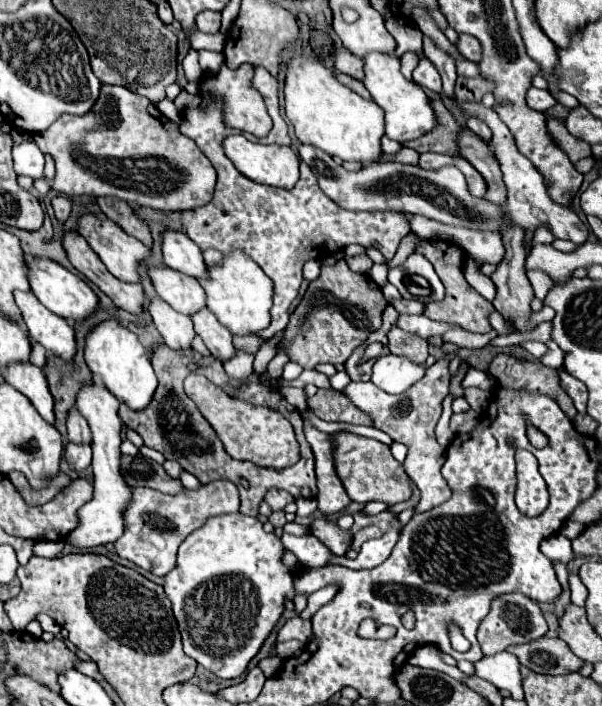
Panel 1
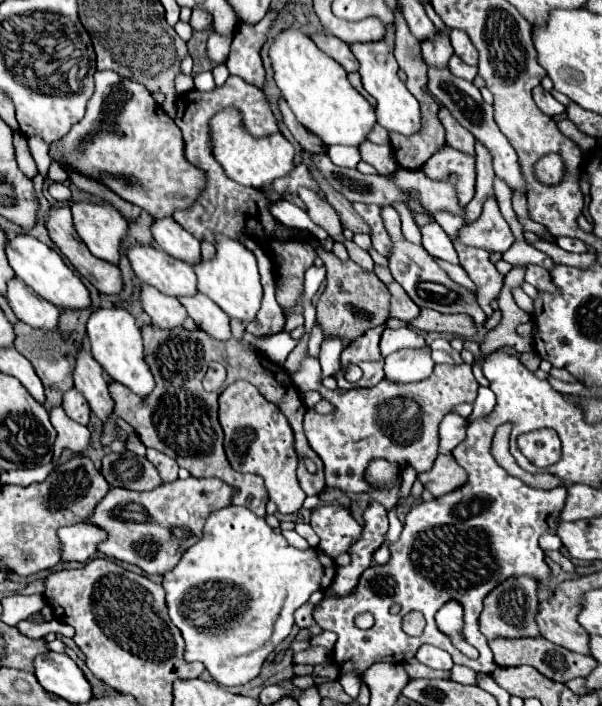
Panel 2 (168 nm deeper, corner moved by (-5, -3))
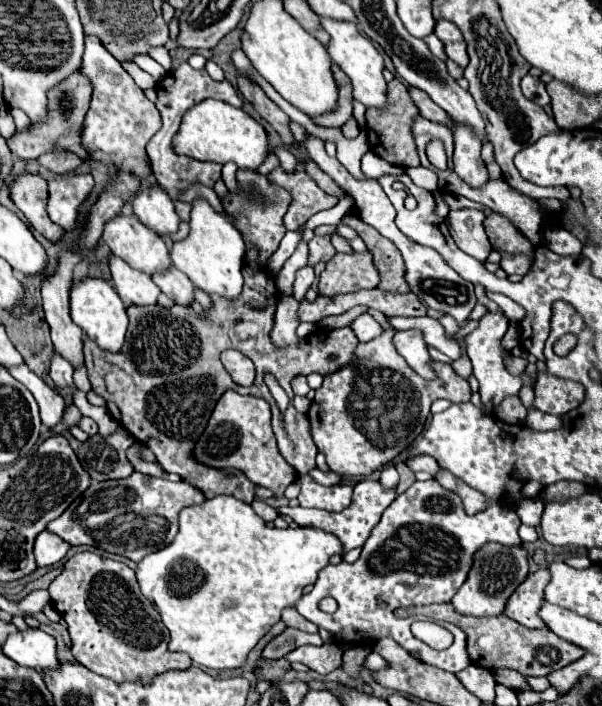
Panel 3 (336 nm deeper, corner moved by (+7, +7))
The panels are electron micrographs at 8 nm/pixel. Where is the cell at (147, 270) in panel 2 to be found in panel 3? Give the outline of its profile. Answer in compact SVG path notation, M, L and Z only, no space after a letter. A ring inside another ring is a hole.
M120 214L120 216L112 218L112 220L108 220L106 226L104 226L102 240L110 246L110 250L112 250L114 256L122 258L128 266L138 268L140 272L144 272L148 276L166 272L172 266L172 260L170 260L170 254L168 254L168 248L166 248L164 240L156 232L152 232L150 228L146 228L136 216Z

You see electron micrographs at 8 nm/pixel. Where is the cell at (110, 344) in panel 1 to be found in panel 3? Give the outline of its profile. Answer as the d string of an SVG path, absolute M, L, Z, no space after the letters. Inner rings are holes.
M86 278L80 284L72 286L70 314L72 314L72 320L84 330L84 334L92 342L96 342L102 350L120 352L120 348L124 344L126 328L128 328L128 316L126 316L124 302L120 300L116 290L108 282L96 280L96 278Z

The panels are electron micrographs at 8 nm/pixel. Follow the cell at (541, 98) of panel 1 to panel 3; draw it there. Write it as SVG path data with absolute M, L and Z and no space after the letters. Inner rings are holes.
M530 74L522 78L522 92L524 92L524 96L526 96L528 100L536 102L538 106L546 106L546 104L550 104L550 96L548 96L544 84L542 84L538 78L530 76Z

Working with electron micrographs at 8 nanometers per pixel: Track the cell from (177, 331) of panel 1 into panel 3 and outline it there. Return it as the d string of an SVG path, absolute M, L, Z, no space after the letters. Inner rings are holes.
M112 256L110 260L110 272L114 288L126 306L150 306L158 302L160 288L152 282L148 274L130 268L124 260L116 256Z

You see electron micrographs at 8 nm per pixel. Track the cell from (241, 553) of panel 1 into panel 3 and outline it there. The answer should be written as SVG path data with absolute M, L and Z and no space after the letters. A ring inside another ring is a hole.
M214 496L210 500L206 500L204 504L200 506L190 506L190 508L184 508L180 512L180 530L174 538L174 542L170 546L166 546L164 550L158 550L156 554L148 554L142 562L138 562L138 568L136 568L136 578L138 578L138 584L140 584L140 590L142 594L156 606L158 614L162 616L162 622L166 624L166 628L170 630L170 644L168 644L168 650L170 652L186 652L192 662L196 662L198 666L206 666L206 668L212 668L212 670L230 670L230 668L240 668L244 666L246 662L246 656L248 652L258 644L258 640L280 620L280 614L284 608L292 608L296 606L296 602L300 600L302 596L302 590L306 584L314 584L316 582L316 576L318 572L330 564L330 556L332 554L340 554L342 548L340 548L340 542L336 536L324 532L324 530L316 530L316 528L286 528L286 530L278 530L274 528L272 524L264 522L254 510L250 504L234 498L234 496Z

